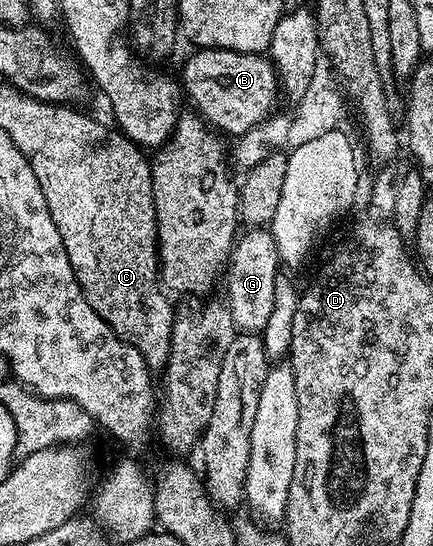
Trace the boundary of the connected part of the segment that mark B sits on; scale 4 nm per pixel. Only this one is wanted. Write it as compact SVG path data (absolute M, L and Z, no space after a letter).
M200 48L192 51L192 56L183 64L181 88L191 99L190 107L198 112L214 131L220 134L228 132L231 138L244 136L253 126L276 111L275 103L281 100L279 78L275 74L275 65L266 55L257 52L234 52L224 48Z

